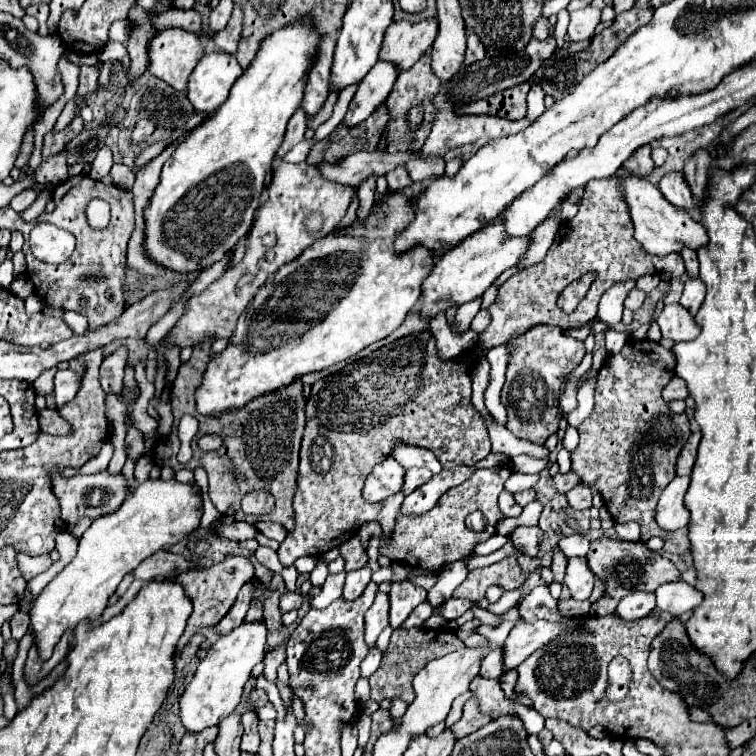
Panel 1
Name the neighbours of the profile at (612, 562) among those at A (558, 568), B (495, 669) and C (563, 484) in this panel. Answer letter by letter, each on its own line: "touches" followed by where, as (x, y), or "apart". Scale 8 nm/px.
A: apart
B: apart
C: apart

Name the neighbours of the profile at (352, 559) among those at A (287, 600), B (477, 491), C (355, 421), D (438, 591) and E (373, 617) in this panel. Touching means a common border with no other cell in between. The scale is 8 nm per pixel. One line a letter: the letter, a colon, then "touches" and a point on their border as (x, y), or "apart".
A: apart
B: touches (359, 542)
C: touches (347, 539)
D: apart
E: apart

